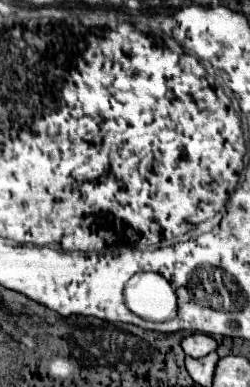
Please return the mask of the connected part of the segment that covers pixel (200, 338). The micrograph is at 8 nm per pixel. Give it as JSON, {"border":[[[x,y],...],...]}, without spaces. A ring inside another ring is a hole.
{"border":[[[194,333],[194,335],[188,335],[184,341],[182,341],[182,349],[186,355],[190,357],[204,357],[212,351],[218,349],[218,343],[214,337],[210,335],[204,335],[204,333]]]}

